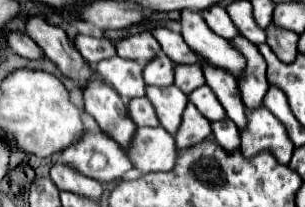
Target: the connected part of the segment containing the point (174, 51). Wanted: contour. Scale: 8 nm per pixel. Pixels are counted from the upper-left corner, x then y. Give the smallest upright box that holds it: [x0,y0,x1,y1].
[153,27,199,65]

